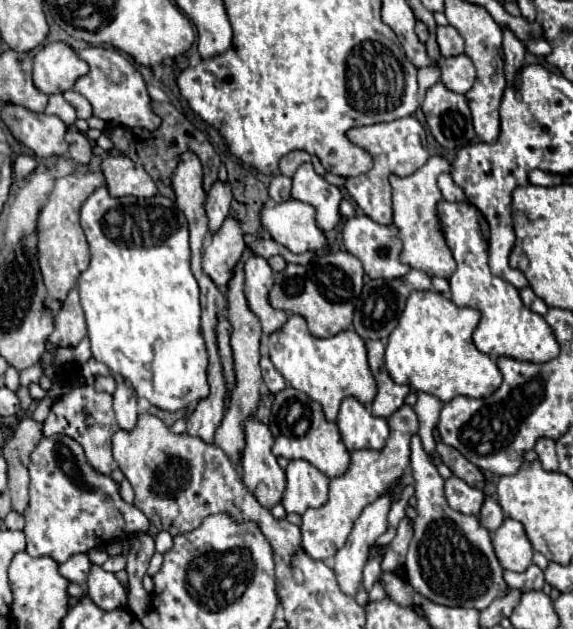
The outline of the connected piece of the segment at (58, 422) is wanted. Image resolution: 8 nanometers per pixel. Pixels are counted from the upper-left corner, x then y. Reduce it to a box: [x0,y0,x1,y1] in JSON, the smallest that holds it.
[44,385,118,475]

